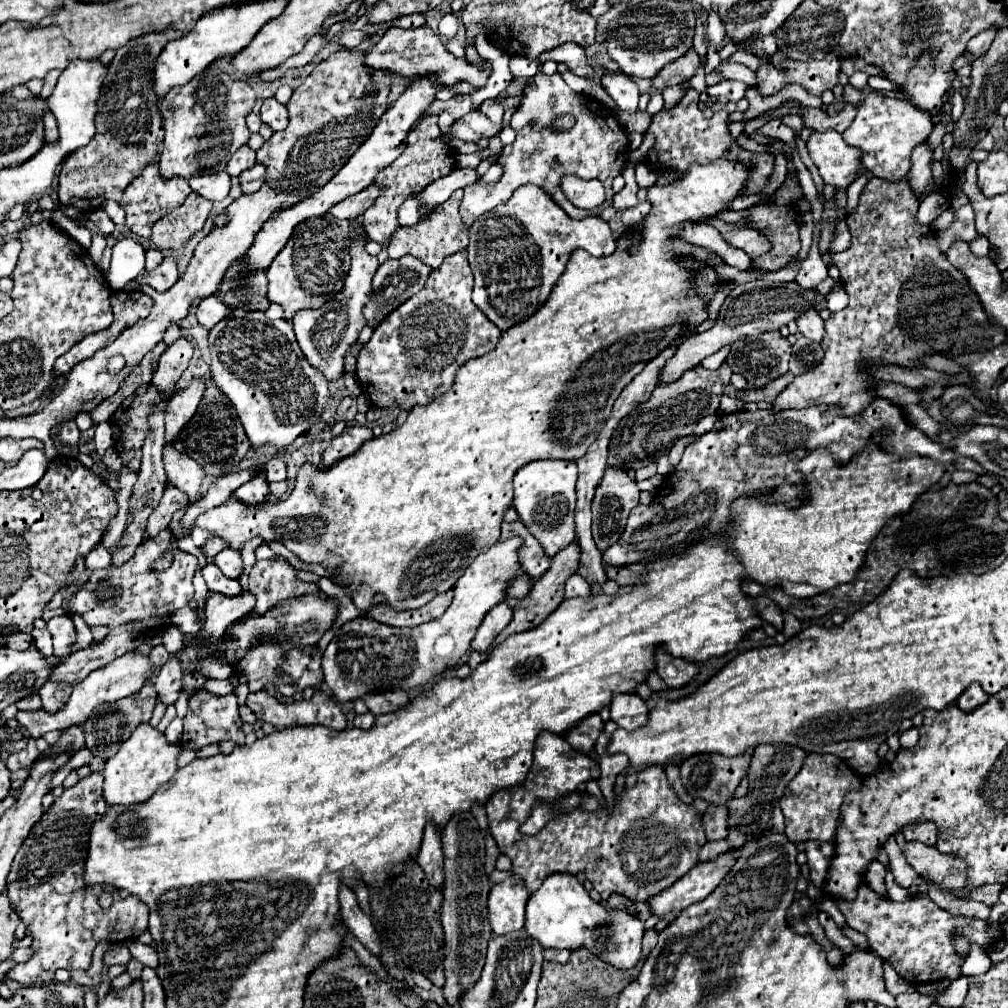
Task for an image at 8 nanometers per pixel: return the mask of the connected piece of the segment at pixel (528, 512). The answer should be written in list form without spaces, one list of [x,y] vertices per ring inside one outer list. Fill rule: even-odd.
[[[538,460],[521,467],[513,477],[513,507],[529,533],[543,545],[549,557],[565,549],[573,539],[577,465],[573,461]]]

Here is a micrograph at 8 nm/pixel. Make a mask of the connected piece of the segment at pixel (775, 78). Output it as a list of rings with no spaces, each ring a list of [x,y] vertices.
[[[779,49],[771,57],[761,57],[761,65],[757,69],[757,91],[761,95],[775,95],[787,85],[801,85],[811,95],[821,95],[827,89],[833,89],[839,81],[839,57],[829,53],[821,61],[795,61],[783,55]]]

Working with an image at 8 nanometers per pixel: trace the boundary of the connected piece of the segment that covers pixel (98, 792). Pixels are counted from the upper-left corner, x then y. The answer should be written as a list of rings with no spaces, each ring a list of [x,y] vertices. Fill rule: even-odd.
[[[91,771],[89,777],[81,779],[77,785],[63,791],[61,797],[43,813],[43,817],[33,825],[29,837],[23,841],[21,849],[17,851],[11,871],[7,875],[7,895],[11,899],[13,909],[23,919],[27,927],[27,935],[33,939],[31,949],[33,955],[25,963],[17,963],[7,977],[21,983],[21,985],[35,985],[35,983],[49,983],[55,977],[57,969],[89,969],[93,949],[99,941],[113,941],[125,943],[129,939],[137,939],[147,929],[147,905],[143,901],[113,901],[109,909],[101,909],[97,903],[97,893],[105,887],[85,887],[81,879],[81,867],[85,861],[85,839],[89,833],[89,821],[97,815],[107,811],[107,803],[103,799],[103,773]],[[77,891],[85,891],[83,897],[77,897]]]

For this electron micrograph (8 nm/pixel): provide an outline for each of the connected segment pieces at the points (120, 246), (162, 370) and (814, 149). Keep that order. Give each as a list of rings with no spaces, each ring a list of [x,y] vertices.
[[[121,239],[113,247],[111,267],[107,281],[111,289],[123,289],[125,283],[133,281],[145,265],[145,249],[133,239]]]
[[[179,337],[171,345],[167,345],[159,357],[159,367],[153,373],[153,385],[157,385],[159,391],[163,391],[169,397],[175,391],[177,379],[189,365],[191,355],[193,355],[193,345],[185,337]]]
[[[813,131],[807,139],[811,161],[817,165],[825,183],[847,189],[859,169],[861,151],[843,141],[837,131]]]

